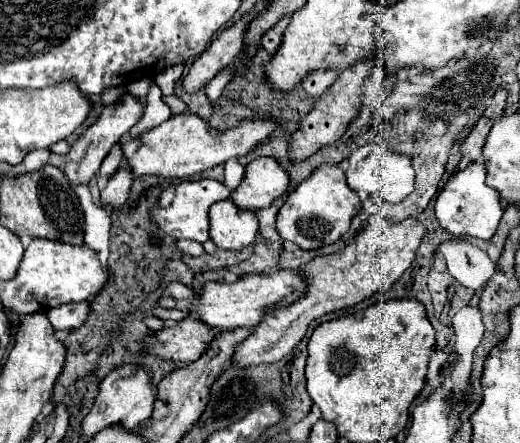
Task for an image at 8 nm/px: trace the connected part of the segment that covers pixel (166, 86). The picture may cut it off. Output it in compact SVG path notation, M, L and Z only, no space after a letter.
M170 66L170 68L164 68L156 75L156 82L160 86L160 90L164 96L172 94L174 92L174 86L176 86L176 80L182 76L182 68L184 66Z

